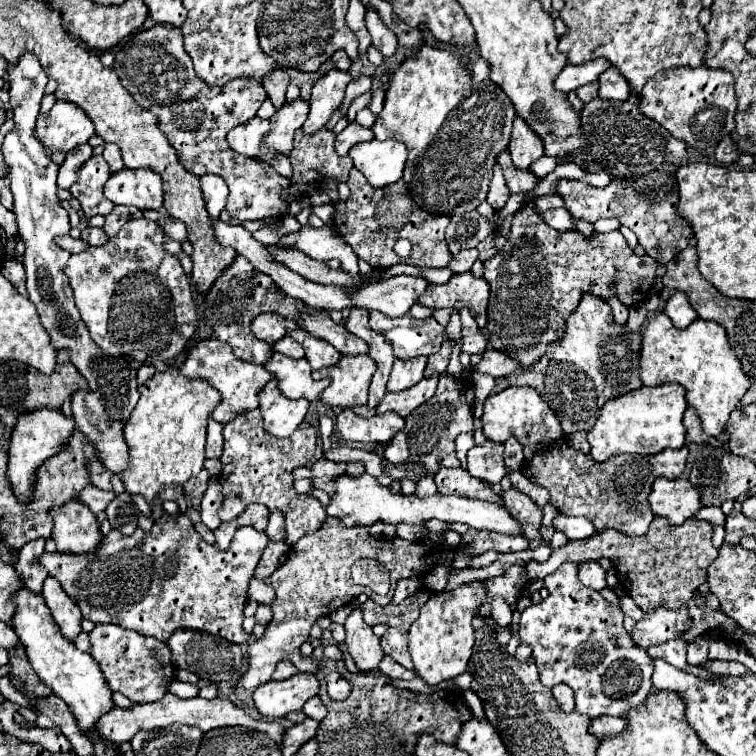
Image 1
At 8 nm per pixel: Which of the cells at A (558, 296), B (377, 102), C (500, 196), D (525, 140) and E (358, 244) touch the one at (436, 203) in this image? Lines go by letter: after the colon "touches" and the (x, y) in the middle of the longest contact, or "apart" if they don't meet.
A: touches (498, 154)
B: touches (383, 101)
C: touches (489, 181)
D: touches (511, 132)
E: touches (418, 204)

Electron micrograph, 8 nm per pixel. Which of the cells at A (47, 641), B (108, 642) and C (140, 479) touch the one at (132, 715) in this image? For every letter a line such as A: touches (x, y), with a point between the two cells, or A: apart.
A: touches (100, 716)
B: touches (150, 701)
C: apart

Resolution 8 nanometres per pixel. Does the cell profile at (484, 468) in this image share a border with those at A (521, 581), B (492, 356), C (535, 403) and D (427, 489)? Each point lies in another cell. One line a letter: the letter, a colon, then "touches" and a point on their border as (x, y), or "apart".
A: apart
B: apart
C: touches (496, 441)
D: apart

